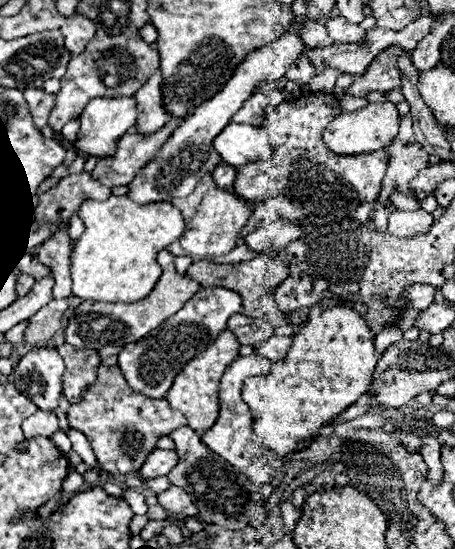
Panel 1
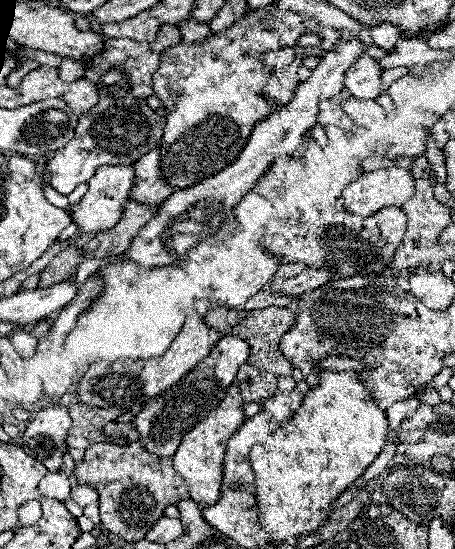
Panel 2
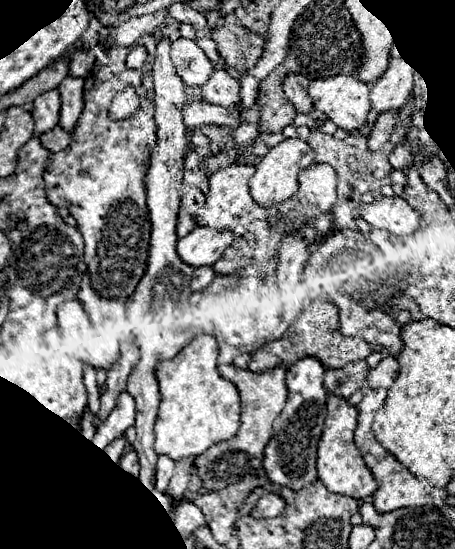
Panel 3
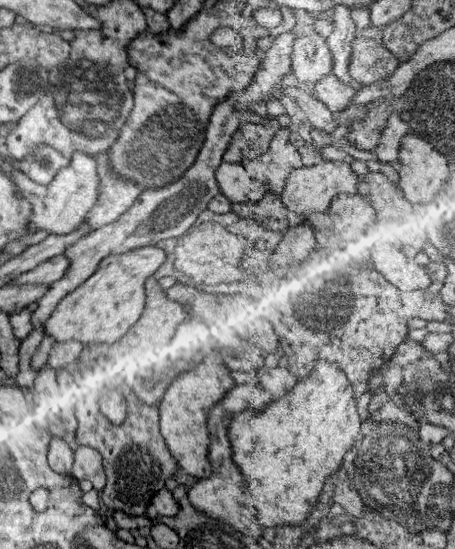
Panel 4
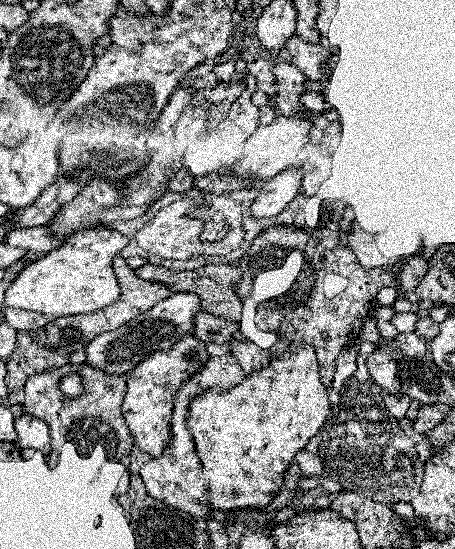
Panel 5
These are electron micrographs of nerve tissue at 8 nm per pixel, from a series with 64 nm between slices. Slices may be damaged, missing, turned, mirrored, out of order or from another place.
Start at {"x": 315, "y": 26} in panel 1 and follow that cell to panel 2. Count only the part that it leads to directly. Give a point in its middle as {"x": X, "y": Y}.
{"x": 331, "y": 115}

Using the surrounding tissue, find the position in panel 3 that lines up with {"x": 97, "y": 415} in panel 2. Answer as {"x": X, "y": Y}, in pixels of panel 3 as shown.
{"x": 228, "y": 501}

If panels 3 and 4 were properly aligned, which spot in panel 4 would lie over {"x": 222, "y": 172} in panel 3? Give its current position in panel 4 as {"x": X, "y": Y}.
{"x": 281, "y": 145}

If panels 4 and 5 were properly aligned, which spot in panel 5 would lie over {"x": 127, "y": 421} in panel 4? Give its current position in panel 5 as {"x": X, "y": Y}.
{"x": 84, "y": 398}

